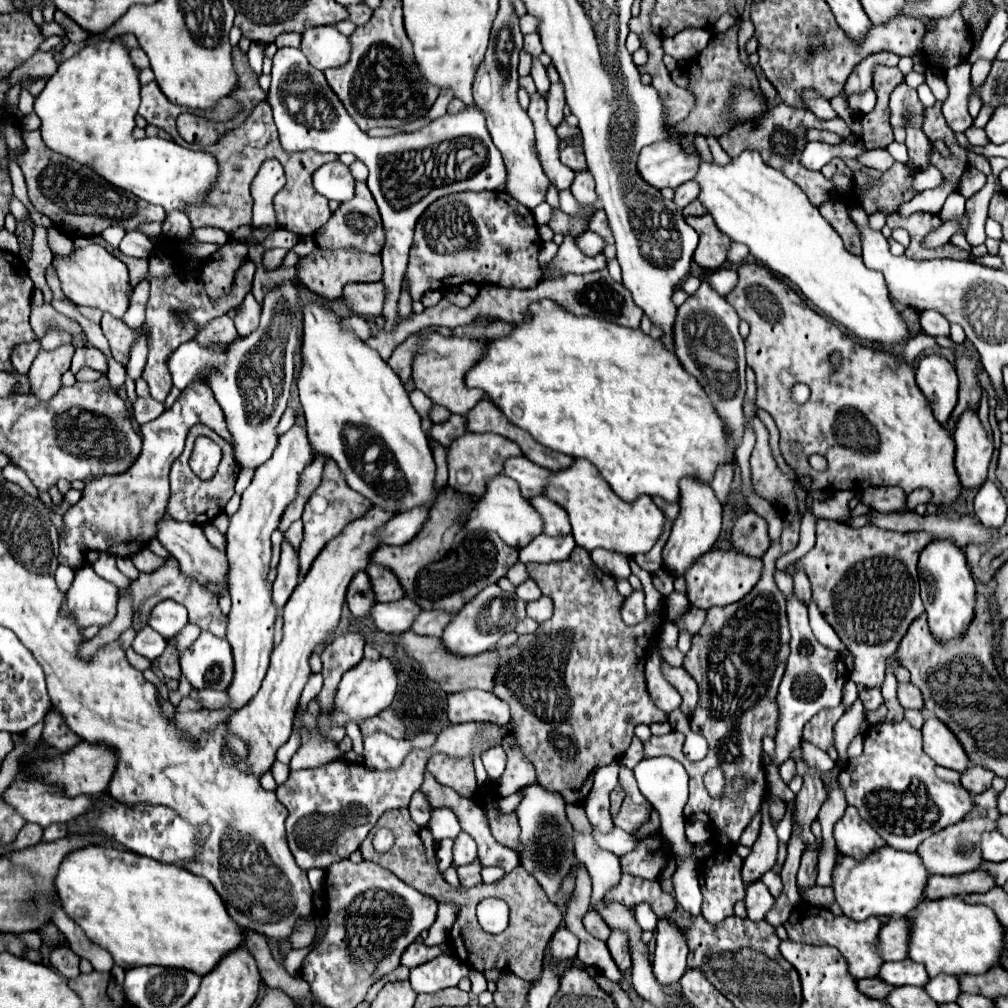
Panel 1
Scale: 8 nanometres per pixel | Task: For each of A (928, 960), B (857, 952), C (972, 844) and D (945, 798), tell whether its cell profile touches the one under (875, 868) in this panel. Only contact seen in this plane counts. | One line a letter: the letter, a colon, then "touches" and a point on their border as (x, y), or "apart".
A: touches (915, 906)
B: touches (859, 920)
C: touches (922, 862)
D: touches (900, 849)

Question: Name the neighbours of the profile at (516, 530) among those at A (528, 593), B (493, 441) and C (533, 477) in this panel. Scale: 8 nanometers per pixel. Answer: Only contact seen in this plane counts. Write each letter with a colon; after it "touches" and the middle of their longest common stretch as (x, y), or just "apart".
A: apart
B: touches (486, 483)
C: touches (517, 485)

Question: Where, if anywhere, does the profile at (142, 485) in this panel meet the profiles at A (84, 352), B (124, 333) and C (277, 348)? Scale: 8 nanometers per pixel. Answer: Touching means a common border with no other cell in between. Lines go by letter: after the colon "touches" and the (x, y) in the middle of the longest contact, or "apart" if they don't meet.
A: apart
B: apart
C: touches (216, 400)

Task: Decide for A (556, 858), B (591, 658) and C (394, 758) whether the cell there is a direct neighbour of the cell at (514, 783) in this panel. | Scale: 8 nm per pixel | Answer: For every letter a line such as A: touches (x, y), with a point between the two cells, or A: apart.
A: touches (527, 786)
B: touches (523, 755)
C: apart

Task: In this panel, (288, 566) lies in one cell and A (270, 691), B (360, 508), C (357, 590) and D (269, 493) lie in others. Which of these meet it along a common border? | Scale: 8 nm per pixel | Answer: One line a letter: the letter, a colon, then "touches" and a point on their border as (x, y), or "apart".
A: touches (290, 595)
B: touches (298, 562)
C: apart
D: touches (271, 599)

